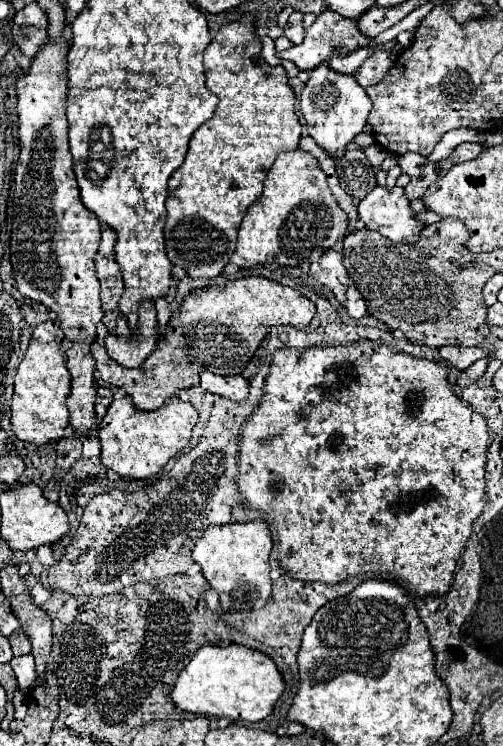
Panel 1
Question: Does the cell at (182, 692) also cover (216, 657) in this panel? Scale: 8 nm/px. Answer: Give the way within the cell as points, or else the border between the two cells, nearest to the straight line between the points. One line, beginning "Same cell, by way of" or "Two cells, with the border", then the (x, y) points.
Same cell, by way of (208, 682)

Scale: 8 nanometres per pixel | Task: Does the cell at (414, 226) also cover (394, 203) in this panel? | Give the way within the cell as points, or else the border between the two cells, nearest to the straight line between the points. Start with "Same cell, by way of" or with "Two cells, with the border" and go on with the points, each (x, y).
Same cell, by way of (397, 222)

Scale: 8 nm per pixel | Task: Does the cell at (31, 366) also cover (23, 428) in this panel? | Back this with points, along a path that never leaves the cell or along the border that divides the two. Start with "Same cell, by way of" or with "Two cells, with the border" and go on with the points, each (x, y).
Same cell, by way of (28, 397)

